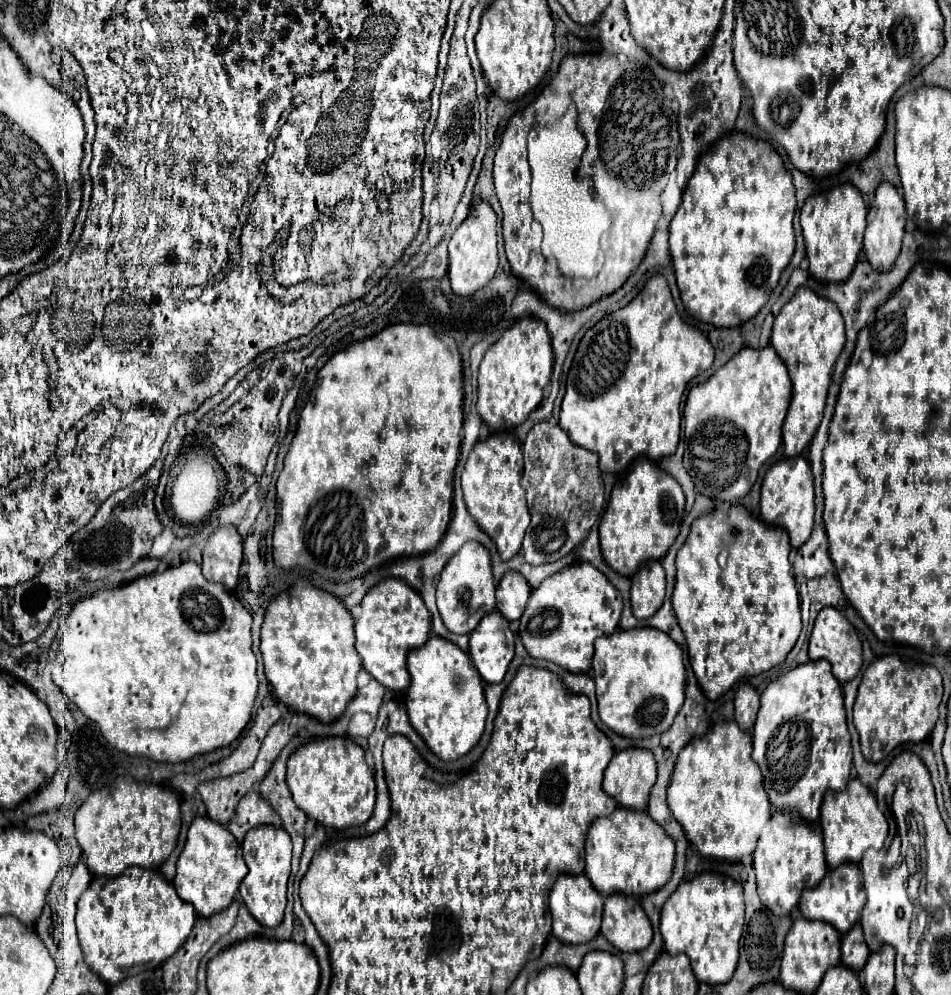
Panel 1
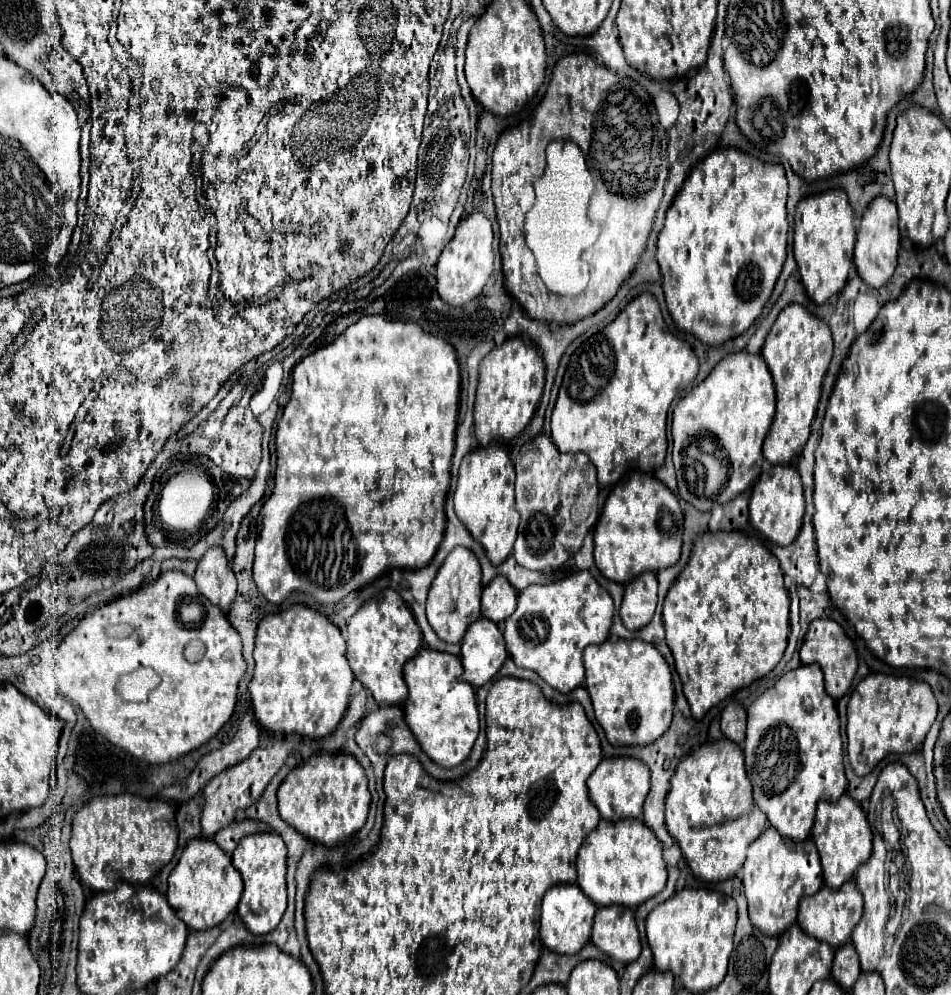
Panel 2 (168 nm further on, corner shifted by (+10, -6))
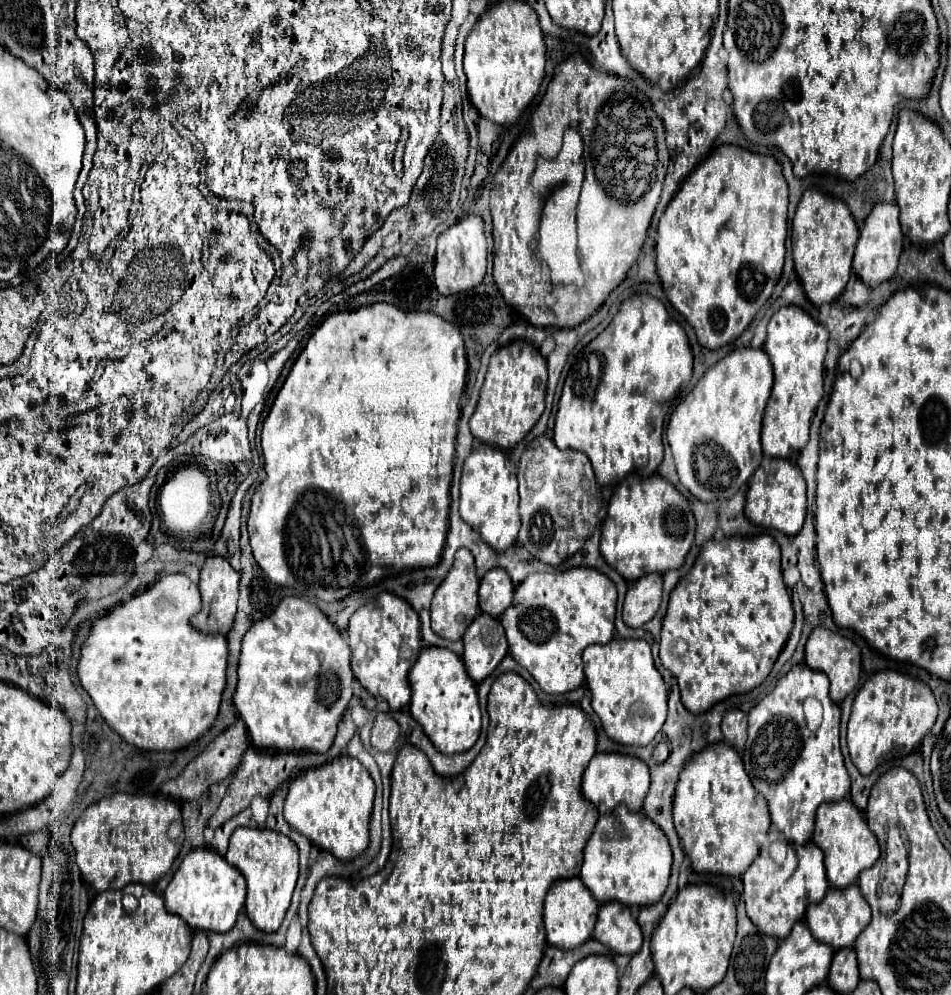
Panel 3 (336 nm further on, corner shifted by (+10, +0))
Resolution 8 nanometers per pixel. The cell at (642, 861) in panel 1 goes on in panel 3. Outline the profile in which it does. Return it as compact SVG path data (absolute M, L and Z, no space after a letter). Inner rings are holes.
M620 805L614 813L602 815L584 849L580 871L582 883L598 903L622 901L622 905L654 905L668 887L672 851L666 835L644 813L632 813Z

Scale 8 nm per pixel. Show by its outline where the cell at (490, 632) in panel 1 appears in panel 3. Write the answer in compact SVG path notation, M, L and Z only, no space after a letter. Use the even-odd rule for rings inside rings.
M480 613L470 623L462 641L464 641L462 659L468 675L476 683L484 681L508 653L508 641L502 623L486 613Z

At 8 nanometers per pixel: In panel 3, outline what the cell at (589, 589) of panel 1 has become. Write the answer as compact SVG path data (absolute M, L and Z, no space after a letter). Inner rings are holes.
M574 567L562 573L530 573L514 591L514 603L500 617L504 625L510 655L538 681L540 689L550 695L560 695L578 689L584 683L582 651L592 643L608 643L614 637L616 619L616 589L614 583L596 569Z

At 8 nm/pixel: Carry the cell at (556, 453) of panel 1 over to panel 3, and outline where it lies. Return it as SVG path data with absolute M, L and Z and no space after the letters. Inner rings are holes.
M544 435L532 439L520 459L518 491L522 517L518 541L536 559L548 565L560 565L574 555L606 515L588 457L572 449L560 451L554 441Z

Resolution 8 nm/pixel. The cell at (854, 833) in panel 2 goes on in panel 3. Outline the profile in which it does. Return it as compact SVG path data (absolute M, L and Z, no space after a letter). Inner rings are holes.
M842 799L836 803L822 803L818 807L812 841L824 853L826 875L834 889L846 889L848 885L856 883L860 871L870 869L880 857L878 839L868 829L862 813L854 807L854 803L850 799Z

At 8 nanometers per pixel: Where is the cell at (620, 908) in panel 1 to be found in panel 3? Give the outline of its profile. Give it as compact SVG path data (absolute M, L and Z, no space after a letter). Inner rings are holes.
M604 903L598 913L594 939L620 955L634 955L642 945L642 931L632 917L630 907L622 903Z

